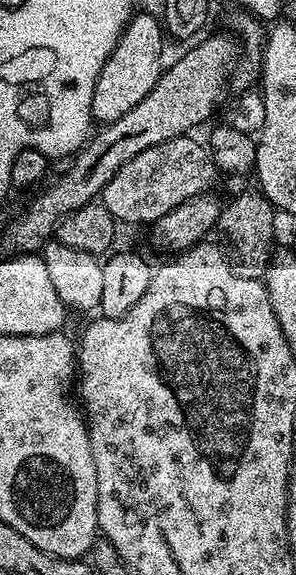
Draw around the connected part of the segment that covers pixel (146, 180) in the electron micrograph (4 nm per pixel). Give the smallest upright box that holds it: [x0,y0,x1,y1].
[99,135,215,227]

